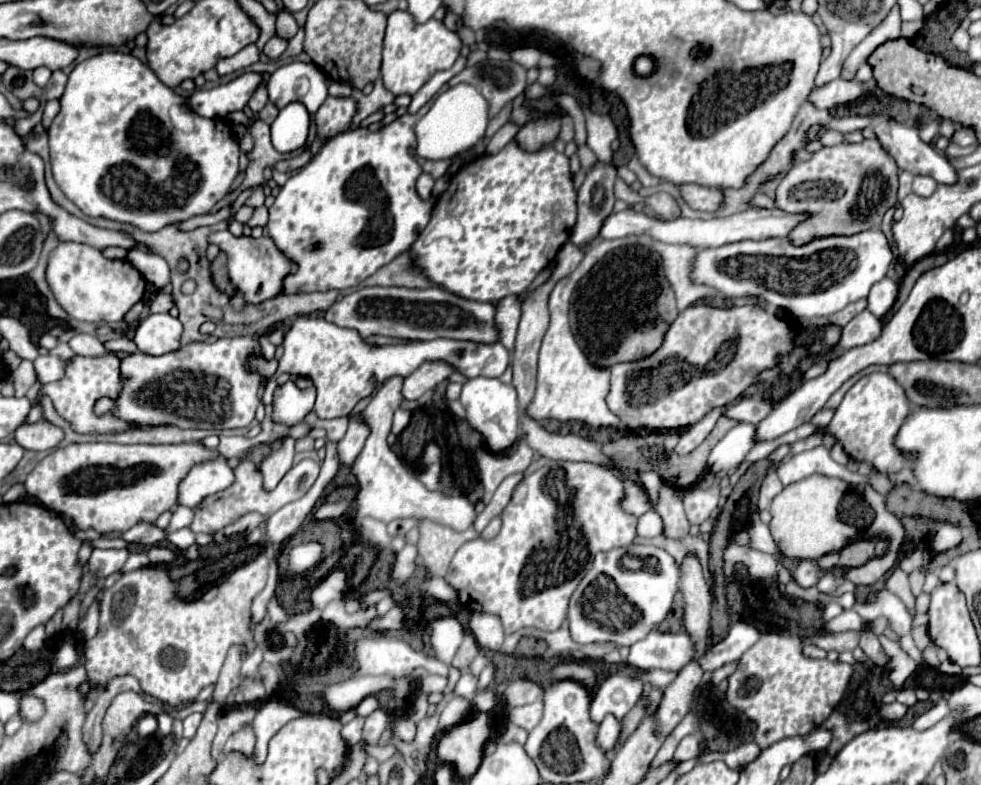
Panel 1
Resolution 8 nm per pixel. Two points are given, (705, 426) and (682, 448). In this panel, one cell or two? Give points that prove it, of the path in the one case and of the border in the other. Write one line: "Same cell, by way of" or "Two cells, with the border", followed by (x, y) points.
Same cell, by way of (692, 436)

